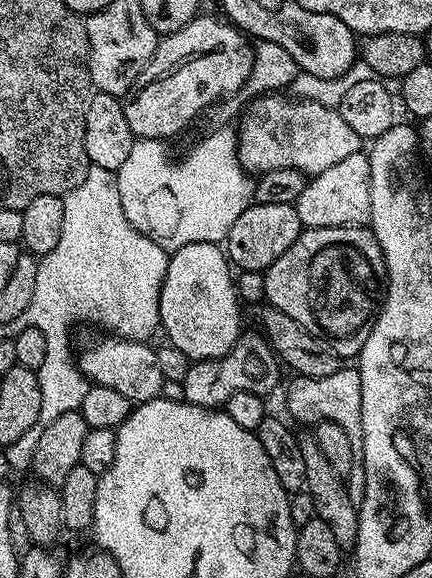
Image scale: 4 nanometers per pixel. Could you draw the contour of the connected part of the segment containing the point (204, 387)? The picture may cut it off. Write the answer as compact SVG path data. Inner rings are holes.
M247 331L239 336L238 341L224 354L215 360L200 360L191 363L188 374L184 374L184 401L201 408L221 409L232 398L232 394L240 394L240 390L248 390L252 394L265 397L278 384L278 368L280 361L274 354L266 337L257 331Z

